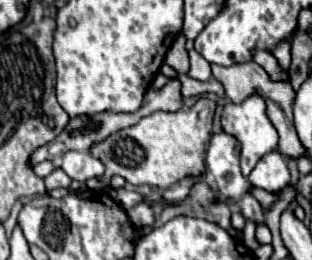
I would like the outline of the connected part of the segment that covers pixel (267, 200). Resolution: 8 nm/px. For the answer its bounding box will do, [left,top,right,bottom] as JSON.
[251,187,279,211]

